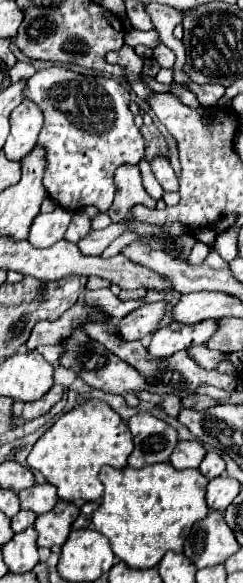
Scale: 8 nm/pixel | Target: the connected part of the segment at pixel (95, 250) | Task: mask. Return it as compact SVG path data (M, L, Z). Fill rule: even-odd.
M111 224L105 230L93 230L89 232L87 238L83 238L77 246L83 254L91 254L97 256L101 254L117 236L121 236L123 232L129 232L129 228L125 228L125 224Z

